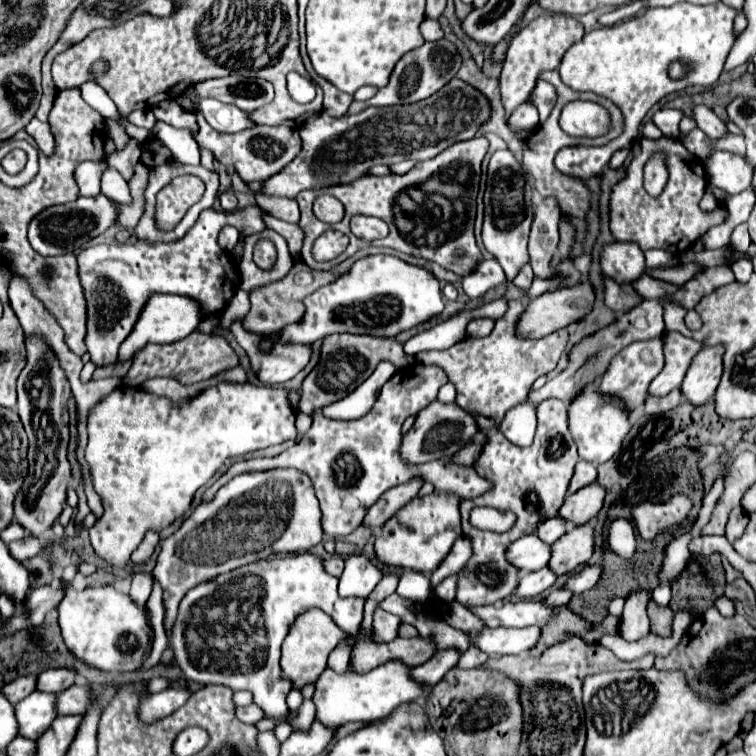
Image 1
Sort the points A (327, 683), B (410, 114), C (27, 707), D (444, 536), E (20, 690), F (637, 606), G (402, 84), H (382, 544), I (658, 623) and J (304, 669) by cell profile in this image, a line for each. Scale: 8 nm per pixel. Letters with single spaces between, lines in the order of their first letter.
A
B
C
D H
E
F
G
I
J

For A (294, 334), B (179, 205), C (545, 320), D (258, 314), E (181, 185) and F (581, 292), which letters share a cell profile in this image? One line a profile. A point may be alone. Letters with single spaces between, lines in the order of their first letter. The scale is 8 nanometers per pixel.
A
B E
C F
D

